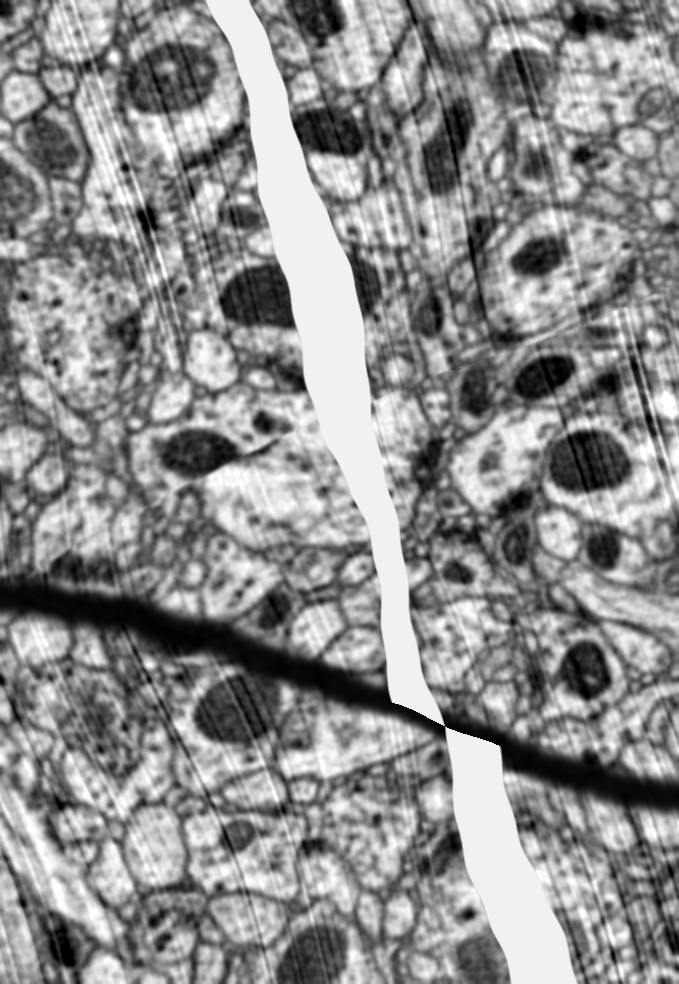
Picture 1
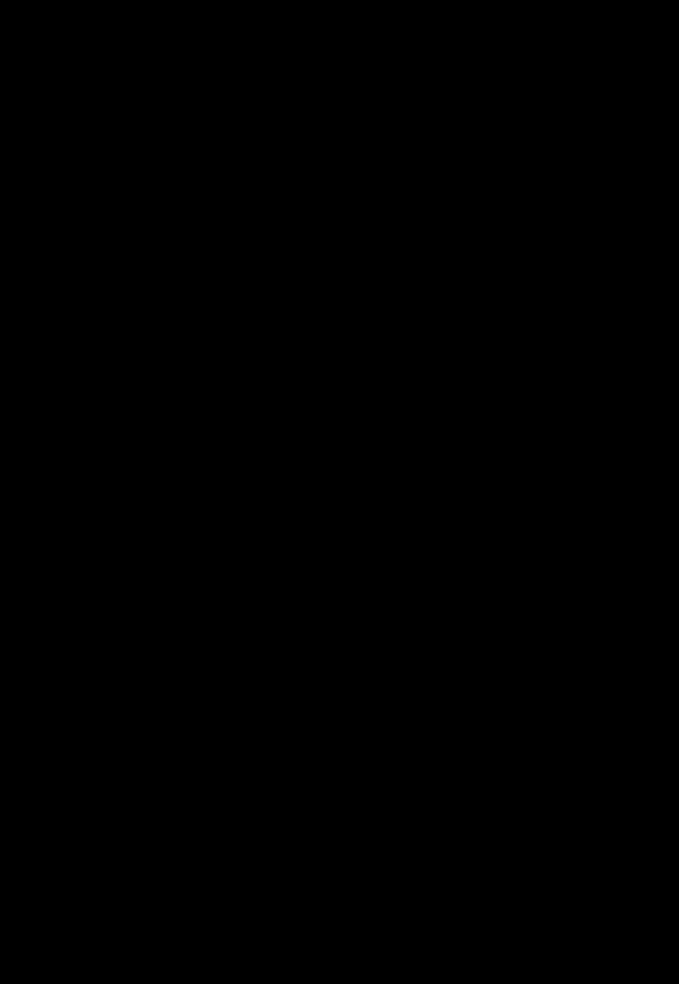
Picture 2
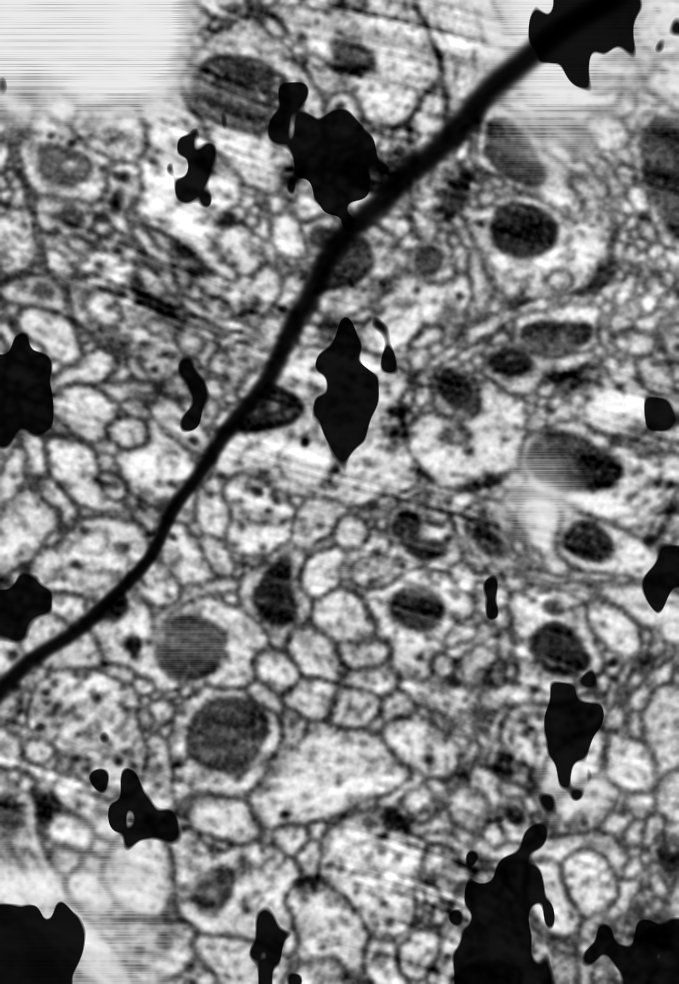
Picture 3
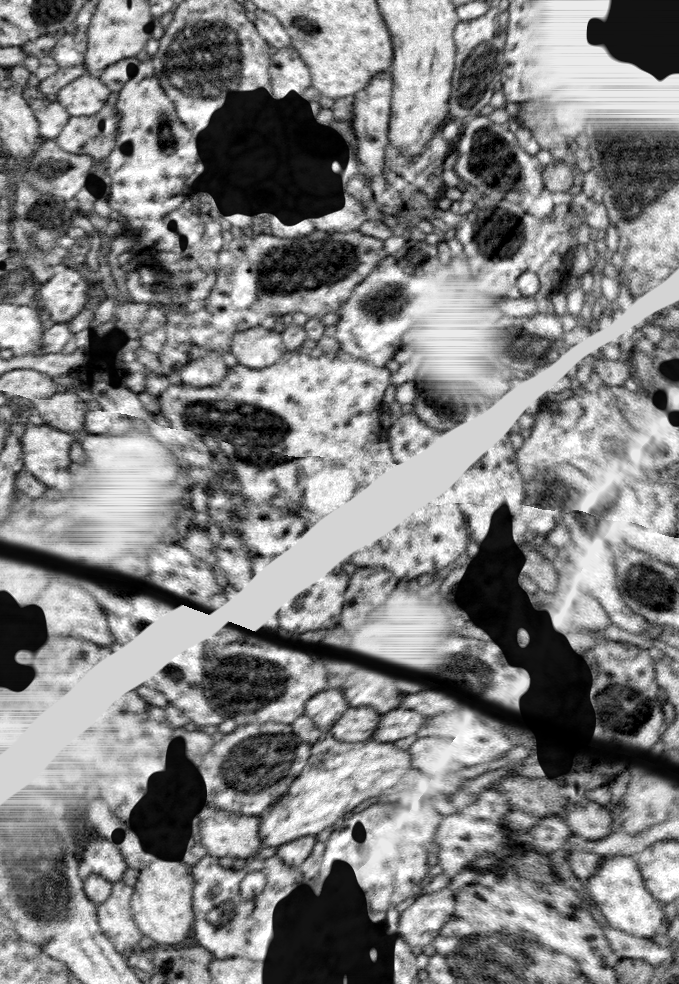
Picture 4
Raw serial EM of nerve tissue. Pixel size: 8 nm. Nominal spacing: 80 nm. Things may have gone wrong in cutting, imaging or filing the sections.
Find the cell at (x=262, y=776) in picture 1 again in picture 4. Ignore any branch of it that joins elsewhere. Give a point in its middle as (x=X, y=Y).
(x=225, y=834)

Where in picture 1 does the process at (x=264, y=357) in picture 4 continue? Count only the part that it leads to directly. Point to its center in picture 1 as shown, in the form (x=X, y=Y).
(x=209, y=362)

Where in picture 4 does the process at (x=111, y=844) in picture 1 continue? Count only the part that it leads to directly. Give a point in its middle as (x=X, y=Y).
(x=115, y=916)

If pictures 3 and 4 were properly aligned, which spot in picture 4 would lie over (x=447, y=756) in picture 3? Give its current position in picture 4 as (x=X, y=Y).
(x=500, y=744)

